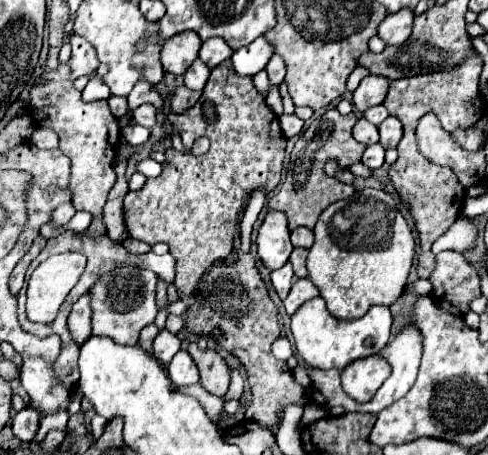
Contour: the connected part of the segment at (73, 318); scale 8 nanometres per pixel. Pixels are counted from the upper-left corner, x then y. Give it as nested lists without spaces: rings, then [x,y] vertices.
[[[82,295],[76,303],[74,303],[74,307],[72,307],[72,313],[70,313],[70,317],[68,317],[68,323],[66,323],[66,327],[68,327],[68,331],[70,331],[70,335],[72,335],[72,341],[80,347],[82,343],[86,343],[88,339],[90,339],[90,335],[92,335],[92,331],[90,331],[90,309],[88,309],[88,295]]]

